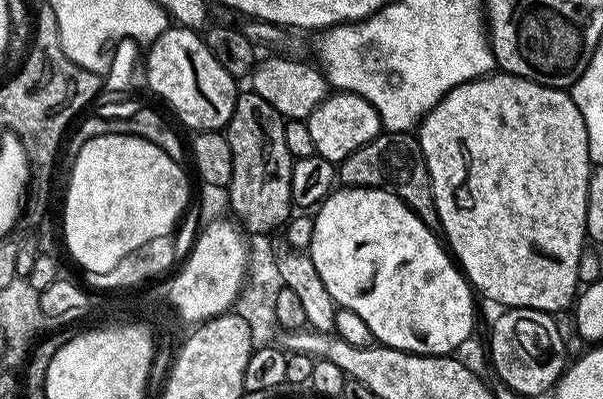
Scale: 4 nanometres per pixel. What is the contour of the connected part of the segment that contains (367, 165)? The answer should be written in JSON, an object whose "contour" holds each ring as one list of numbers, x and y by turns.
{"contour":[[384,131,378,137,366,141,366,145,354,149,350,153,350,157,346,157,339,163,338,183,340,187,383,187,391,189,427,227,436,229,440,226,438,209,434,205,430,169,426,165,426,157,422,153,422,145,415,134,406,131]]}

